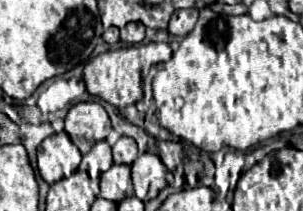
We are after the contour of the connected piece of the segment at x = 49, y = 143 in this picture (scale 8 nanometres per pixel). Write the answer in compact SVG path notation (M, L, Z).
M59 132L53 134L49 138L45 138L37 150L37 168L41 178L47 184L53 184L61 178L65 178L69 172L65 170L71 162L71 170L77 170L79 162L81 162L81 152L79 148L69 140L67 132Z

